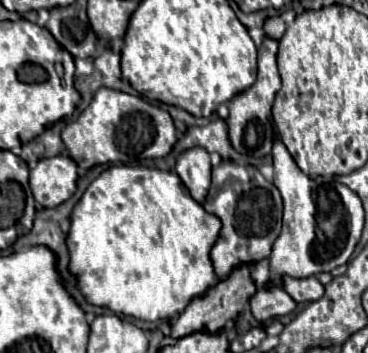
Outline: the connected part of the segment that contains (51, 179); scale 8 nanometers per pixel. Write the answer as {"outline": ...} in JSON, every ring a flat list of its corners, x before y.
{"outline":[[66,156,42,158,30,172,30,188,34,200,44,208,66,202,76,192,76,162]]}

